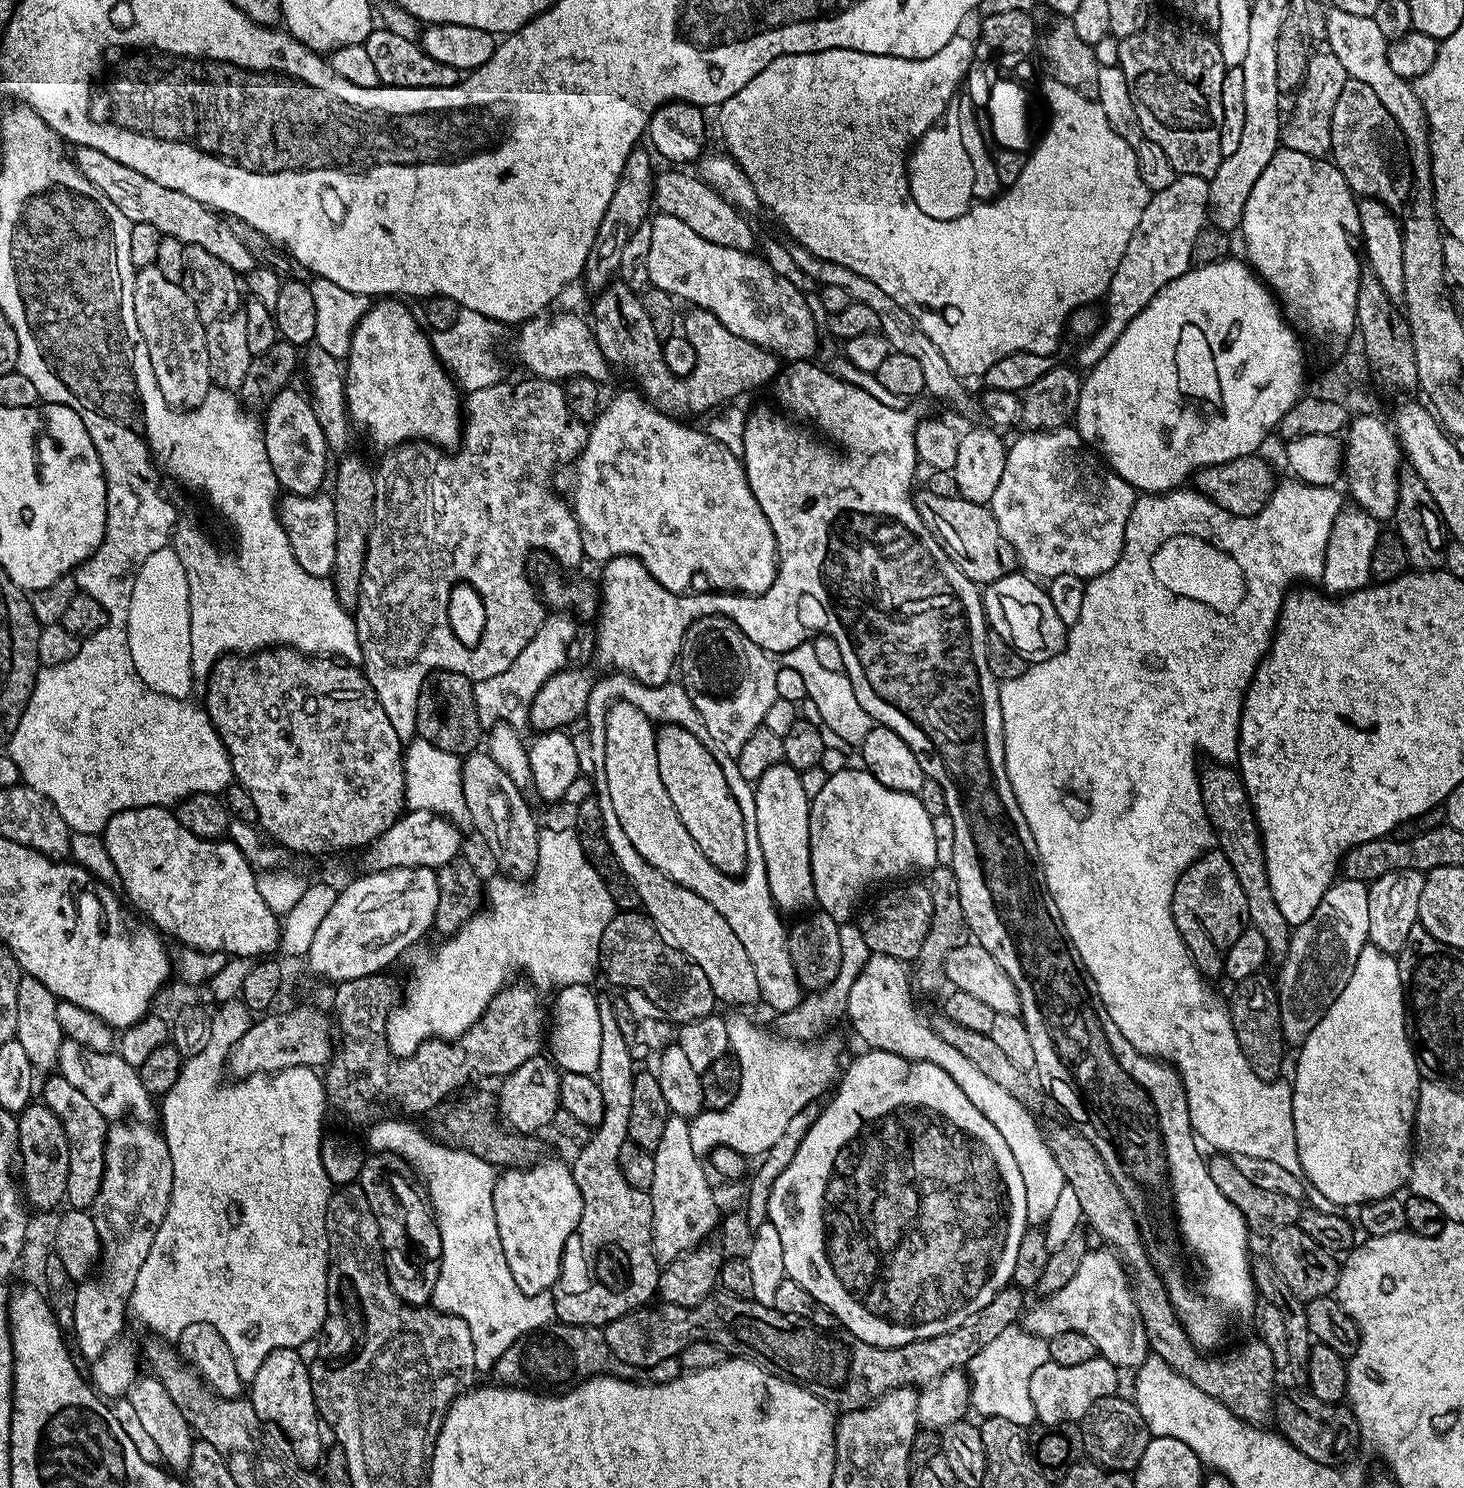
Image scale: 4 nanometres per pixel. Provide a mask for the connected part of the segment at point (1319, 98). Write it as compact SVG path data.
M1327 40L1313 47L1311 60L1307 66L1304 83L1295 95L1296 104L1290 114L1290 120L1285 119L1280 129L1281 145L1292 150L1299 150L1312 157L1325 157L1332 149L1332 118L1339 95L1350 78L1345 67Z

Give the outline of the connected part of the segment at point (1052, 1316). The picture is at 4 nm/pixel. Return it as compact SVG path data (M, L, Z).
M1102 1247L1087 1251L1074 1278L1052 1296L1045 1296L1027 1309L1022 1316L1022 1327L1026 1332L1045 1338L1054 1334L1066 1334L1066 1330L1078 1330L1094 1342L1097 1353L1116 1365L1117 1369L1135 1370L1148 1359L1150 1349L1144 1324L1136 1312L1132 1297L1130 1277L1115 1251Z

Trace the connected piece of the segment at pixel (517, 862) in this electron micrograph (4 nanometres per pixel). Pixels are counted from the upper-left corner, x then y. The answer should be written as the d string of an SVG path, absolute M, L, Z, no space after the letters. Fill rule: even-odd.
M477 750L472 755L463 757L460 777L462 778L462 790L459 795L462 797L462 808L468 811L468 816L472 819L477 834L484 839L484 844L488 847L493 862L500 867L497 869L503 875L513 876L517 882L527 881L540 862L538 842L542 828L541 825L536 825L536 816L532 813L527 798L524 797L525 793L514 782L510 782L510 774L506 774L506 770L502 770L502 766L498 766L498 762L494 762L494 758L484 750Z

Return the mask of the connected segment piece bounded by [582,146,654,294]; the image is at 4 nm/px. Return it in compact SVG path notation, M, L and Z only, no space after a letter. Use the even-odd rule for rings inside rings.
M637 146L626 158L626 166L622 166L622 174L618 178L618 186L614 186L614 194L610 198L610 206L606 206L606 214L602 214L602 222L598 222L598 234L594 234L594 246L590 246L590 254L586 258L586 266L582 277L583 283L588 283L593 288L593 293L599 294L617 279L620 263L622 262L622 250L629 240L630 234L638 230L640 224L649 219L654 208L654 171L652 172L652 160L654 156L647 147Z

